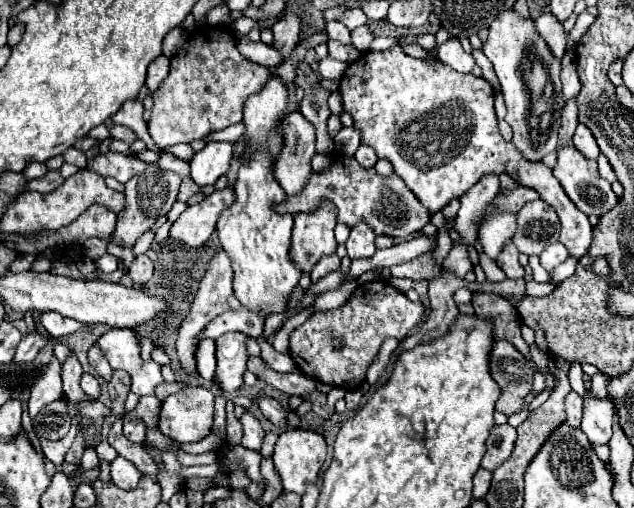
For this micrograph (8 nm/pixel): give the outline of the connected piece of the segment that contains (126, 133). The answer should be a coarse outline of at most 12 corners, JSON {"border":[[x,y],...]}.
{"border":[[112,119],[104,125],[110,129],[110,135],[120,141],[136,139],[128,127],[116,125]]}

